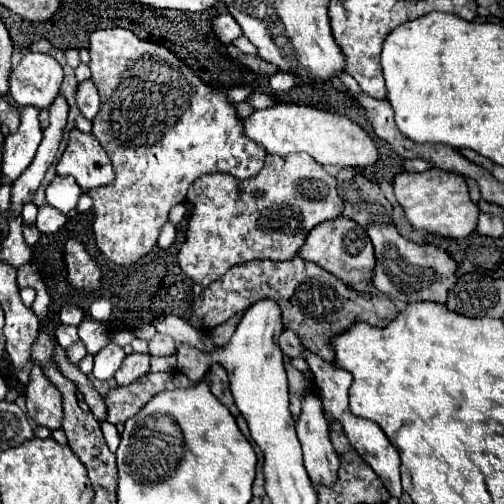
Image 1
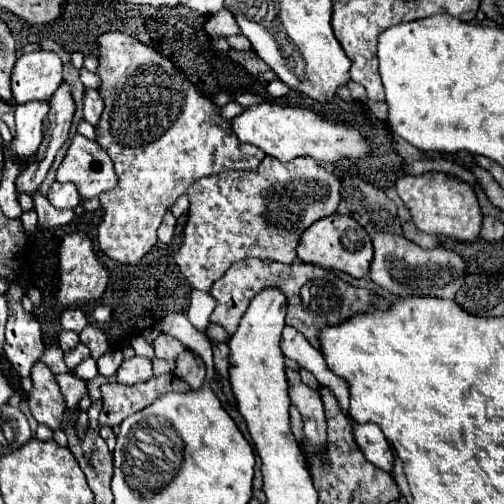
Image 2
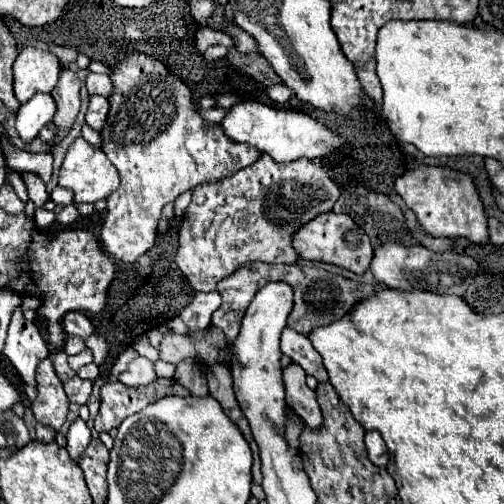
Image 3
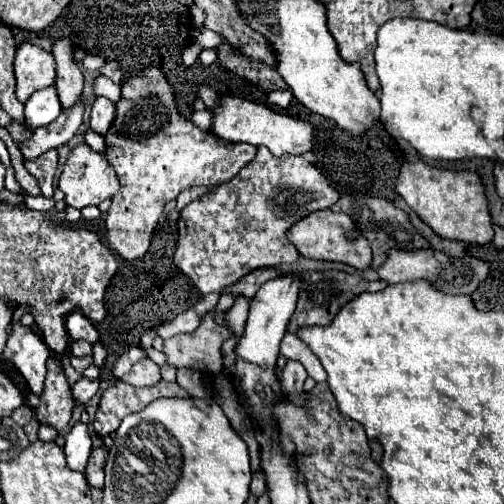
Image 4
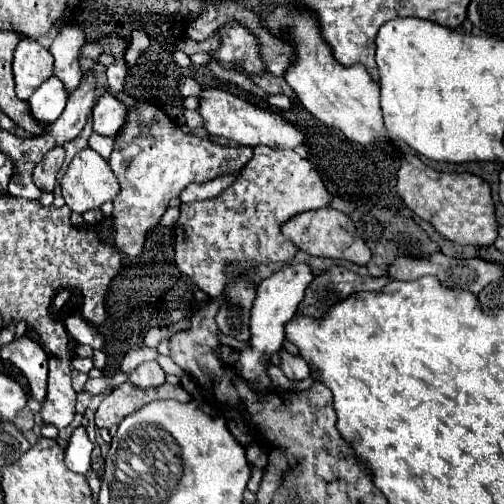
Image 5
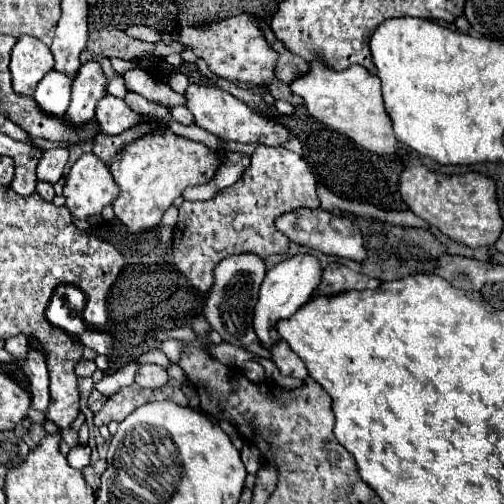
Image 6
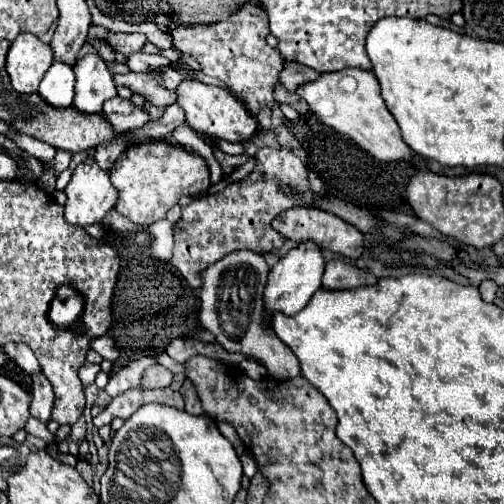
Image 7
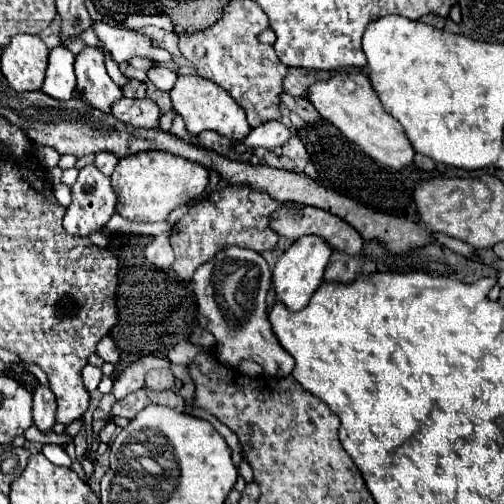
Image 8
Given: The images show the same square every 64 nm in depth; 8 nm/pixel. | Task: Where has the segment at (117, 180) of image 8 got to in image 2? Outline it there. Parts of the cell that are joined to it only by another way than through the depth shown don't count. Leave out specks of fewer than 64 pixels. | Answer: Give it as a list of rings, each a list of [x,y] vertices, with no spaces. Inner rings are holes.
[[[108,32],[108,34],[104,34],[104,36],[98,40],[98,44],[100,44],[100,56],[98,56],[100,68],[98,68],[96,74],[102,78],[100,96],[102,96],[104,104],[106,104],[106,108],[104,108],[104,112],[102,112],[100,124],[96,126],[96,142],[98,142],[98,144],[102,146],[102,150],[106,150],[106,154],[112,158],[114,168],[116,168],[116,174],[118,174],[118,178],[120,178],[118,184],[116,184],[116,188],[100,198],[104,216],[102,216],[102,222],[100,222],[100,226],[98,226],[98,244],[100,244],[102,252],[104,252],[106,256],[110,256],[112,260],[116,260],[116,262],[120,262],[120,264],[134,264],[134,262],[138,262],[138,260],[156,244],[156,230],[158,230],[158,226],[160,226],[160,222],[162,222],[164,212],[166,212],[166,210],[176,202],[176,198],[182,196],[196,180],[200,180],[200,178],[204,178],[204,176],[220,174],[220,172],[226,172],[226,170],[254,170],[254,168],[258,168],[258,164],[262,162],[262,158],[260,158],[260,150],[258,150],[256,146],[252,146],[252,144],[242,144],[240,140],[236,140],[236,136],[234,136],[232,130],[230,130],[230,122],[228,122],[228,120],[222,120],[222,118],[218,116],[218,110],[212,106],[210,98],[202,96],[202,94],[196,90],[196,86],[194,86],[190,80],[186,80],[186,76],[172,64],[172,60],[170,60],[168,56],[164,56],[164,54],[160,54],[160,52],[144,46],[144,44],[138,42],[136,38],[126,36],[126,34],[122,34],[122,32]]]

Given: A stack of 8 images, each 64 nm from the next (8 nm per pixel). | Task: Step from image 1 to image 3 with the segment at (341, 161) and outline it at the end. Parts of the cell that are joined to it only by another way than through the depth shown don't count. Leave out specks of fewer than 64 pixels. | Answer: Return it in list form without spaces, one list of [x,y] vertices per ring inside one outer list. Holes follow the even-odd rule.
[[[238,102],[232,108],[228,108],[224,120],[220,122],[224,128],[224,134],[236,142],[252,144],[258,150],[270,154],[276,162],[292,162],[296,158],[320,158],[330,154],[332,150],[342,146],[342,140],[330,132],[326,126],[316,122],[314,118],[292,112],[292,110],[278,110],[270,108],[260,102]]]

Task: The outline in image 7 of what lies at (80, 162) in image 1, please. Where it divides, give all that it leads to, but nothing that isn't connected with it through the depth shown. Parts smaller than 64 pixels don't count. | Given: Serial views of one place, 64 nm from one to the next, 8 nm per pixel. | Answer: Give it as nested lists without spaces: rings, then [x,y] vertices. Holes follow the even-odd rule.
[[[92,158],[76,166],[64,192],[68,196],[64,218],[68,224],[80,228],[102,222],[118,198],[108,172],[100,170]]]

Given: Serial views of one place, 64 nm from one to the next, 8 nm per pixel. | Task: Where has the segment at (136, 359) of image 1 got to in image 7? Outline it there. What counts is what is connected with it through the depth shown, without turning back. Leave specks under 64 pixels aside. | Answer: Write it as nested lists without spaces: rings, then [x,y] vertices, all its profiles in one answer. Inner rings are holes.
[[[160,364],[148,368],[148,372],[144,372],[144,376],[142,376],[144,388],[166,388],[170,384],[172,384],[172,372]]]

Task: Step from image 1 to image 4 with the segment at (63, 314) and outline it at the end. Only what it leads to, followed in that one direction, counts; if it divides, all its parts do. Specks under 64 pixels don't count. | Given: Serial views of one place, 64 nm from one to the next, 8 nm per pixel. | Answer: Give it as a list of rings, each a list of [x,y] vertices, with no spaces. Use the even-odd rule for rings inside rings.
[[[80,310],[70,312],[70,314],[64,318],[64,326],[66,326],[66,330],[68,330],[68,334],[70,334],[72,340],[86,340],[86,342],[90,342],[90,344],[100,342],[98,330],[94,328],[94,324],[92,324]]]

